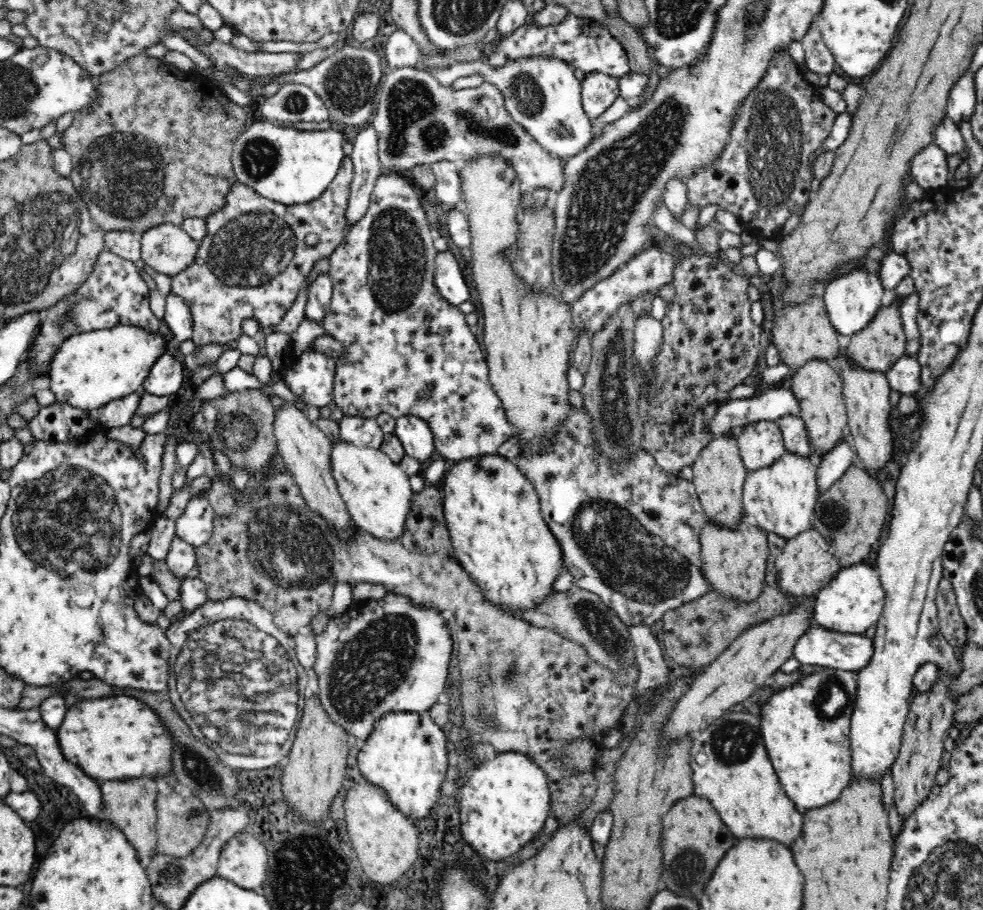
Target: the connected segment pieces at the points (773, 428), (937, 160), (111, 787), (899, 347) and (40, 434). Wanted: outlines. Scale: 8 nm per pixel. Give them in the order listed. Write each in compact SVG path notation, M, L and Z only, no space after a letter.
M759 420L742 427L737 437L740 457L748 471L772 466L786 454L782 429L775 420Z
M936 145L923 146L910 161L909 174L925 190L938 190L949 180L947 156Z
M150 776L128 778L120 782L102 782L102 799L104 799L104 819L120 829L138 853L142 866L146 868L156 848L156 799L158 782Z
M891 303L887 306L880 305L872 320L867 322L867 325L863 326L858 333L847 338L846 353L856 365L884 373L889 370L896 359L905 355L906 345L906 331L904 330L900 309L898 309L896 303Z
M55 401L42 407L39 413L28 422L35 440L42 442L69 442L92 431L99 425L94 412L76 408L66 402Z

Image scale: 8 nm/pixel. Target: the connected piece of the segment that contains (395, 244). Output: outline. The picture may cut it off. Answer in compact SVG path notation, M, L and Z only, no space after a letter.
M384 174L376 179L369 203L362 218L359 218L343 236L343 241L336 246L336 250L329 256L329 273L333 280L333 291L330 297L329 310L320 322L324 328L324 335L337 340L342 352L335 359L335 373L333 382L333 399L336 406L342 408L345 416L374 417L380 413L388 413L394 418L400 415L412 415L427 423L432 433L433 451L442 459L461 461L468 458L484 456L484 454L498 454L498 448L513 436L513 426L504 412L504 403L498 393L492 388L489 379L487 359L484 358L482 348L466 323L466 314L458 306L451 305L442 297L434 284L435 258L439 254L434 247L435 232L428 223L426 210L418 195L417 186L411 182L408 175Z

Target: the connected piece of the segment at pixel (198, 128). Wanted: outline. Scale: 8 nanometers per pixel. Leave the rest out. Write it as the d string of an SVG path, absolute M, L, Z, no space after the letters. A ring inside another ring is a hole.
M144 53L132 56L127 61L115 66L114 69L102 73L95 82L95 94L98 95L95 96L91 103L84 106L82 110L75 112L72 125L61 133L59 142L61 143L61 148L70 153L72 157L73 171L70 179L74 182L82 200L88 205L94 222L104 232L124 230L132 233L143 233L162 223L174 223L181 226L187 218L200 217L206 219L208 215L216 214L224 206L226 194L237 182L231 165L233 144L238 138L238 134L244 130L246 118L253 117L251 107L243 107L231 102L214 83L210 83L200 75L195 75L190 70L180 70L162 59L150 58Z

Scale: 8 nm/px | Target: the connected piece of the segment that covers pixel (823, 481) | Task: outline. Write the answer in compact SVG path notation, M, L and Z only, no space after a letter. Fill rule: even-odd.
M840 442L830 449L822 458L817 458L816 483L819 496L828 491L839 478L844 476L848 466L852 466L852 450L848 443Z

